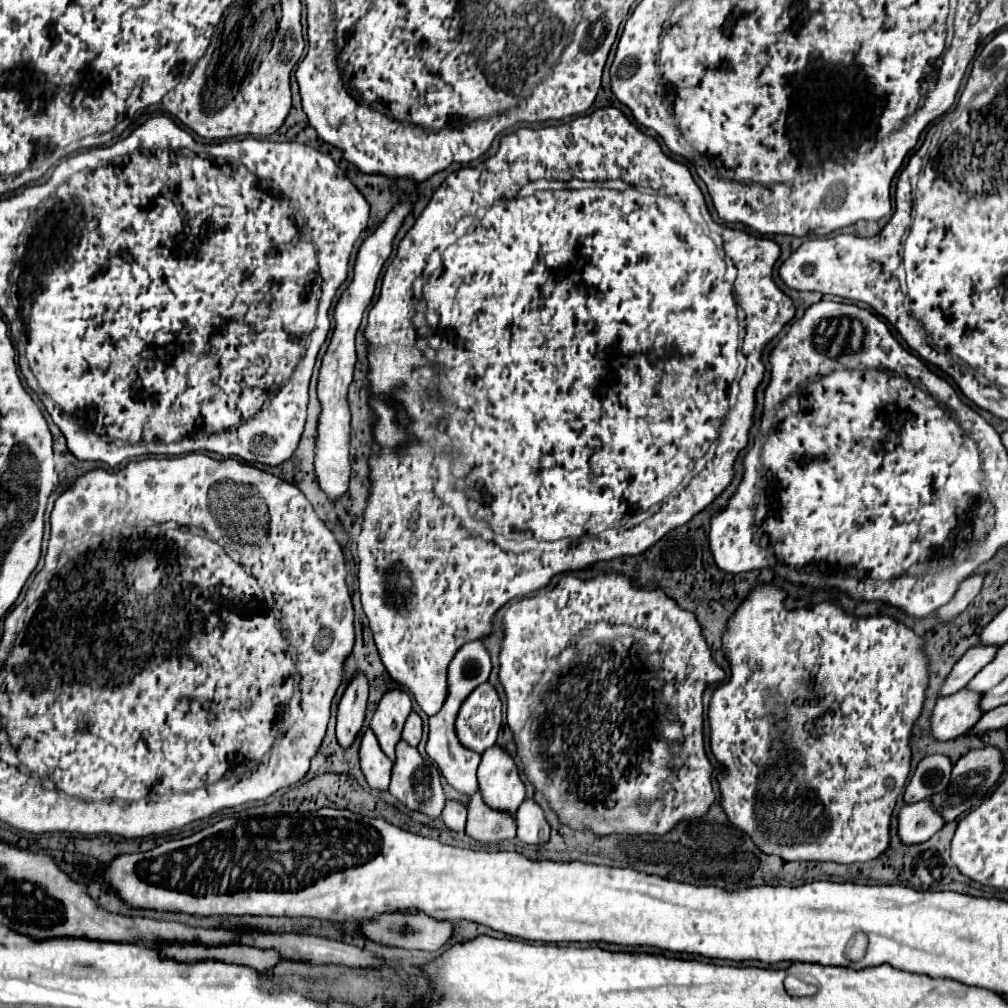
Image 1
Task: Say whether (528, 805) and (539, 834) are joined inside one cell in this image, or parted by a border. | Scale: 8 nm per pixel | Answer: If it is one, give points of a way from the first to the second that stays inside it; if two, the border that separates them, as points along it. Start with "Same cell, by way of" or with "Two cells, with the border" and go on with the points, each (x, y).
Same cell, by way of (545, 830)

